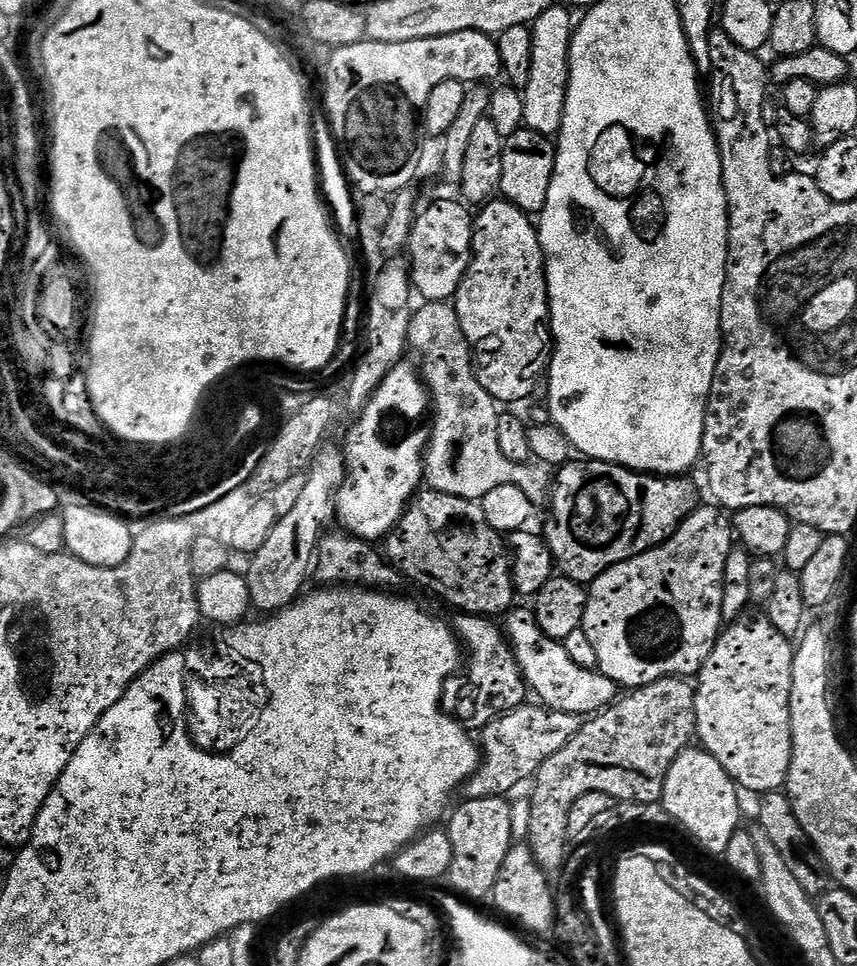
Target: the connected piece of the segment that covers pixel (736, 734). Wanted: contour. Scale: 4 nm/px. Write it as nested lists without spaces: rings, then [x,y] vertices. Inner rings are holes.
[[[771,626],[764,628],[728,628],[721,631],[720,636],[716,639],[714,650],[710,650],[710,658],[700,667],[698,673],[698,683],[695,685],[696,690],[696,736],[698,740],[704,743],[703,750],[709,757],[717,760],[719,767],[722,769],[725,777],[731,778],[739,785],[741,789],[749,788],[752,792],[767,794],[770,792],[781,791],[785,786],[784,783],[790,780],[792,771],[792,723],[790,722],[790,686],[792,685],[792,671],[794,670],[794,651],[793,641],[786,639],[782,630]]]

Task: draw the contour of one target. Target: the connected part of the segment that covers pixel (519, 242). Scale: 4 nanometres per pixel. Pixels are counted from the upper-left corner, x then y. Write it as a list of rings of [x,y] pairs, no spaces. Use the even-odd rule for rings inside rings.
[[[512,214],[516,216],[484,216],[479,217],[478,227],[472,237],[472,265],[468,267],[468,272],[464,275],[464,281],[460,284],[460,291],[454,297],[456,304],[455,323],[464,331],[474,353],[474,363],[476,365],[476,376],[482,382],[482,386],[501,405],[516,404],[519,400],[528,400],[536,392],[536,387],[541,387],[542,381],[547,377],[548,370],[552,362],[554,351],[554,341],[550,331],[550,317],[548,314],[548,276],[544,273],[544,251],[540,245],[540,233],[533,217],[528,214]]]

